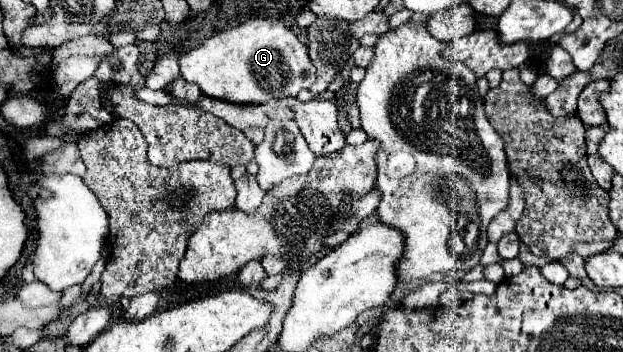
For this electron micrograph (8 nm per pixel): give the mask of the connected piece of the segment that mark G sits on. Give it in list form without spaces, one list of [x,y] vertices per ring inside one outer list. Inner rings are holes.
[[[253,17],[237,27],[231,27],[227,31],[209,37],[199,47],[185,53],[179,63],[181,63],[181,77],[191,83],[197,83],[205,95],[229,103],[239,103],[239,105],[267,103],[271,99],[283,99],[283,97],[297,97],[301,89],[307,89],[315,81],[315,67],[311,65],[307,47],[279,19],[267,19],[267,17]]]

